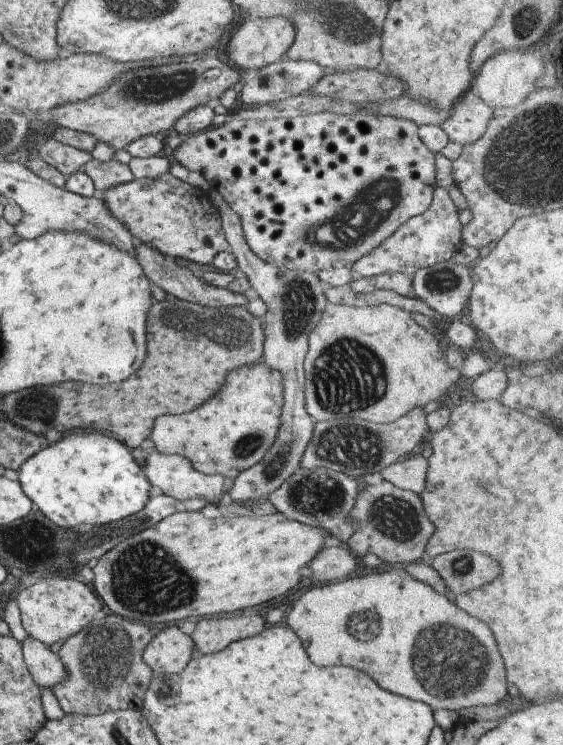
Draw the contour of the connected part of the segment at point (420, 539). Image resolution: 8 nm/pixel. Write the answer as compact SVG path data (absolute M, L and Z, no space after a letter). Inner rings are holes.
M387 481L360 486L348 518L356 523L356 527L345 546L357 560L369 552L385 564L417 562L434 531L434 524L426 517L419 496Z

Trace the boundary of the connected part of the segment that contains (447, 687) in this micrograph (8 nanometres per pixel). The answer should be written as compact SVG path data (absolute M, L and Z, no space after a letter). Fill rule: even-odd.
M403 569L390 570L389 572L383 572L377 574L377 572L369 572L369 574L363 574L359 576L353 576L353 578L346 578L342 581L335 581L334 583L325 583L323 586L317 586L316 588L310 588L305 590L293 602L293 608L287 614L285 618L287 626L293 628L293 632L299 636L301 644L303 644L303 650L307 652L309 660L315 664L315 666L337 666L337 664L343 664L343 666L351 666L351 668L357 668L361 672L365 672L367 676L371 676L371 680L375 680L375 684L379 684L381 688L387 688L387 692L393 692L393 694L401 694L405 698L411 698L415 702L425 703L431 710L447 709L447 710L461 710L461 708L469 708L469 706L487 706L488 704L495 704L498 701L504 701L507 696L505 686L505 676L503 676L503 666L501 666L501 660L499 660L498 648L495 648L495 640L489 632L489 628L475 620L475 617L469 616L466 612L459 610L457 605L447 600L445 595L436 593L432 588L429 588L426 584L416 581L411 578Z

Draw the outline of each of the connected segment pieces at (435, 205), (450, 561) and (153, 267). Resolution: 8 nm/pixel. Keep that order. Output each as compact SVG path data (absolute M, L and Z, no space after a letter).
M434 187L432 201L425 212L406 220L389 238L347 267L357 278L377 276L383 272L411 276L420 268L448 261L461 244L460 230L462 228L458 221L458 211L459 209L453 205L447 193L447 188Z
M455 549L435 555L431 566L447 590L455 596L471 589L480 589L499 572L497 564L491 558L469 549Z
M135 240L134 256L147 280L155 286L159 286L167 296L175 297L180 301L188 303L204 304L205 307L243 307L249 302L248 294L235 293L224 289L221 286L213 287L204 283L199 277L195 278L183 266L177 266L173 262L173 256L165 256L157 249L149 247L147 244Z

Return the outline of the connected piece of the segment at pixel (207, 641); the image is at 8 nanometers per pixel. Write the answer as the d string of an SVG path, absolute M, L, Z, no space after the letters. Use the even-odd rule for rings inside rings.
M257 614L233 618L203 618L196 622L190 639L203 655L219 652L225 646L262 631L267 622Z

